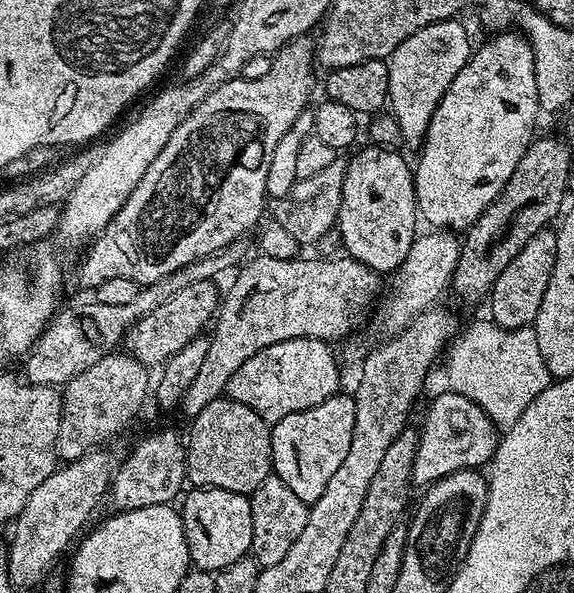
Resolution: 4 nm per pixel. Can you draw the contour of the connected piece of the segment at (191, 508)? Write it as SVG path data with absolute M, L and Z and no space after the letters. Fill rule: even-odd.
M207 486L189 492L190 495L187 493L181 499L180 513L191 563L199 570L213 572L228 568L228 564L236 564L236 560L247 557L252 544L252 504L249 497Z

